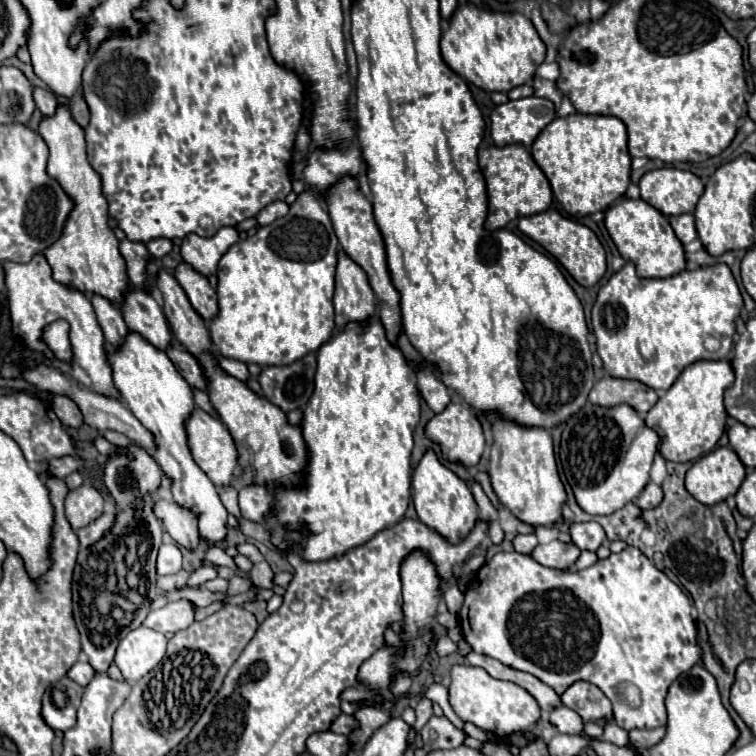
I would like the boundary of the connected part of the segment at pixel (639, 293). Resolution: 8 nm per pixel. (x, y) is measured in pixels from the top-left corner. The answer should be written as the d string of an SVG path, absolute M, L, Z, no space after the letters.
M627 262L599 290L597 302L593 304L593 332L597 336L597 352L609 376L639 380L653 390L669 390L669 386L689 364L697 360L723 360L731 354L735 318L739 316L741 308L743 296L729 268L717 268L717 264L713 264L693 272L683 270L663 280L649 280L639 278L635 274L635 264Z

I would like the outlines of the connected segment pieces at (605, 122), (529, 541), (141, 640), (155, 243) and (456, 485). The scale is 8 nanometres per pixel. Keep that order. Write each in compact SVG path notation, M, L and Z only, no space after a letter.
M569 114L555 118L533 142L531 154L547 176L553 196L571 216L587 216L609 208L631 182L631 156L627 150L627 128L615 116Z
M535 534L517 536L517 538L513 540L513 546L515 546L515 550L517 550L519 554L527 554L527 556L531 556L531 552L533 552L535 546L537 546L537 536L535 536Z
M139 626L119 642L115 664L125 680L139 680L163 660L165 648L167 638L161 632Z
M159 238L159 240L149 240L145 246L147 246L149 254L151 254L153 258L157 258L157 260L161 260L165 254L171 252L171 240L163 240L163 238Z
M427 450L421 462L415 466L411 484L413 484L413 504L423 524L437 530L453 544L461 542L471 532L471 528L479 518L473 494L469 486L451 468L447 468L433 450Z

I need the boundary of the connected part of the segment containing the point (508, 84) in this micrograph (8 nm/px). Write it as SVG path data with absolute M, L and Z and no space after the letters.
M465 4L455 10L451 16L451 28L441 36L441 56L447 66L467 82L473 82L487 92L509 92L511 88L517 88L535 76L537 66L545 60L545 44L539 38L533 22L523 14L489 12L485 8L477 8L475 4Z

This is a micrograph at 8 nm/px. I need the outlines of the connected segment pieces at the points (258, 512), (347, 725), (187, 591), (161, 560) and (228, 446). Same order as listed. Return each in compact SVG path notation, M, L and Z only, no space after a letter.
M235 484L237 492L239 492L239 508L241 508L241 516L249 518L253 522L263 520L263 516L267 516L269 508L271 508L271 494L265 486L261 484Z
M341 714L341 716L339 716L339 720L335 720L335 724L331 726L331 730L333 730L333 732L343 734L343 736L353 734L357 728L359 728L357 718L355 718L355 716L347 716L347 714Z
M204 587L198 589L195 588L184 588L180 590L173 590L166 592L165 596L170 601L175 601L179 599L187 599L194 603L197 607L206 607L211 604L213 600L214 593L209 591Z
M163 544L157 556L157 574L175 574L181 570L181 550L177 544Z
M195 408L195 412L189 416L187 420L187 436L189 436L189 448L191 448L191 454L193 454L193 460L199 464L199 468L211 478L211 482L217 486L217 488L225 488L225 486L231 486L233 482L233 476L235 476L235 470L237 470L237 448L235 448L235 442L229 434L229 430L225 428L223 422L207 416L203 410Z

